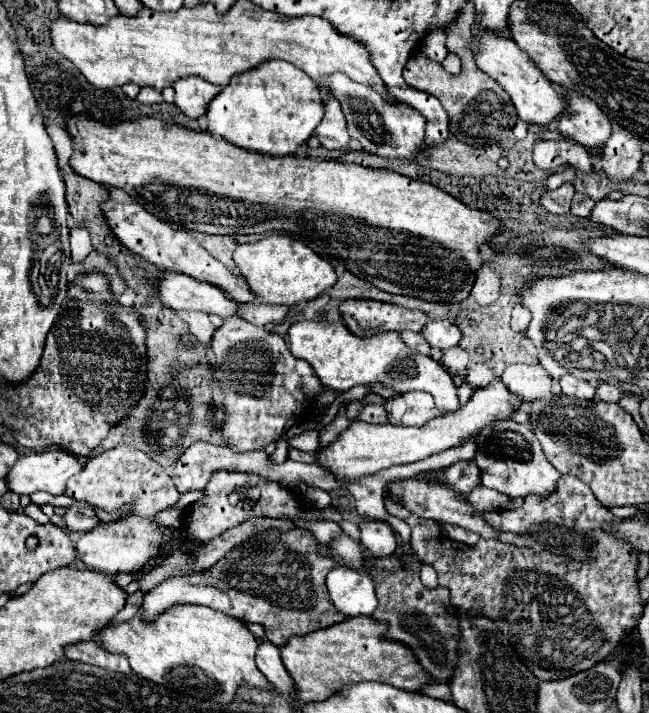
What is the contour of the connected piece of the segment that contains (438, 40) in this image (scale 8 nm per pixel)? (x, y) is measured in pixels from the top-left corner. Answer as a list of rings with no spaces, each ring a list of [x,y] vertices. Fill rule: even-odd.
[[[444,31],[428,33],[428,37],[422,43],[422,53],[440,63],[448,55],[448,49],[446,49],[446,33]]]

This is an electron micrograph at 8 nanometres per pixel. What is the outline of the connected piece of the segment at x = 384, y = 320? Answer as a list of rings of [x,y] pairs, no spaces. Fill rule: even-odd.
[[[348,299],[338,307],[344,325],[358,337],[372,337],[378,331],[420,331],[428,323],[422,311],[410,311],[400,305],[390,305],[372,299]]]

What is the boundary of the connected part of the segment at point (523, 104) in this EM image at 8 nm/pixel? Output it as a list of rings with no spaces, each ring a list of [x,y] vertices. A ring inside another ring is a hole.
[[[482,29],[480,37],[472,39],[472,51],[478,67],[486,71],[512,99],[518,117],[526,123],[548,127],[552,125],[566,109],[566,95],[560,89],[552,87],[552,81],[538,69],[538,65],[524,53],[514,41],[508,41],[506,37],[500,37],[496,33],[488,33]]]

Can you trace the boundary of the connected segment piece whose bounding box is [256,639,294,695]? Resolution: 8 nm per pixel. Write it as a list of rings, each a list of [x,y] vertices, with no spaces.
[[[260,639],[260,643],[258,643],[256,667],[274,685],[274,689],[280,689],[280,693],[284,693],[284,695],[294,693],[292,679],[288,677],[288,671],[284,669],[284,665],[280,661],[280,651],[268,639]]]

